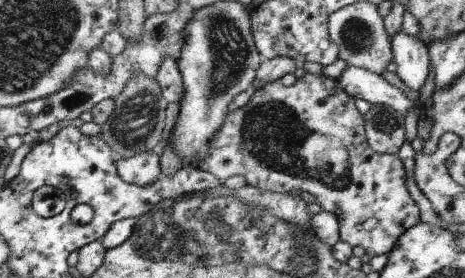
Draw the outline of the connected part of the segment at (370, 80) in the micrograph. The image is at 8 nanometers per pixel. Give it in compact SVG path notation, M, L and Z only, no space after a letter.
M347 66L337 80L348 95L366 100L372 106L392 106L404 115L416 106L416 103L402 93L403 89L390 85L380 74L360 66Z

